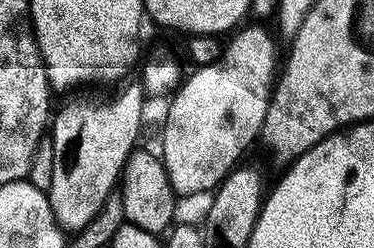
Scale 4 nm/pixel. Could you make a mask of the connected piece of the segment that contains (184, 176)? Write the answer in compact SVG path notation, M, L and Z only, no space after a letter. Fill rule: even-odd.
M255 24L259 26L248 25L244 27L241 31L238 31L230 44L226 45L222 57L208 64L205 67L198 67L196 69L197 73L193 77L186 79L182 83L179 91L172 97L171 103L173 105L169 108L169 121L165 124L165 152L163 151L163 159L165 162L165 169L169 171L169 177L171 178L171 186L177 191L178 197L185 198L185 196L201 196L204 192L209 192L214 188L214 190L220 189L220 186L230 175L232 175L234 168L238 167L242 163L241 160L249 152L249 147L254 143L258 143L261 128L265 124L265 119L267 118L267 110L269 109L269 103L273 100L273 90L276 87L276 81L279 74L279 60L277 64L277 44L273 41L272 36L269 34L268 30L261 27L264 25Z

